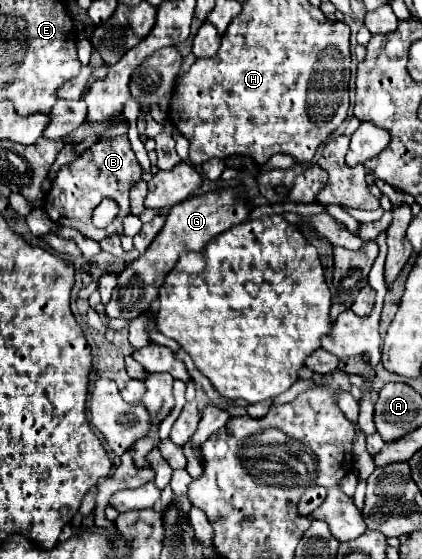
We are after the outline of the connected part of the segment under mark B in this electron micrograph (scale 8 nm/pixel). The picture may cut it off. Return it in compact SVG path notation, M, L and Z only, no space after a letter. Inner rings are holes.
M115 136L115 138L105 138L99 140L97 144L93 144L91 148L87 148L73 164L63 166L57 172L57 178L53 180L49 198L47 198L47 208L45 212L49 214L49 218L53 220L53 208L55 208L55 222L59 226L67 226L67 228L75 228L79 232L83 232L85 236L101 242L103 238L117 234L123 236L123 224L121 220L129 214L129 188L141 180L141 166L137 162L135 152L131 150L131 144L127 140L127 136ZM105 198L113 198L119 204L119 216L103 230L97 230L91 224L91 210Z

